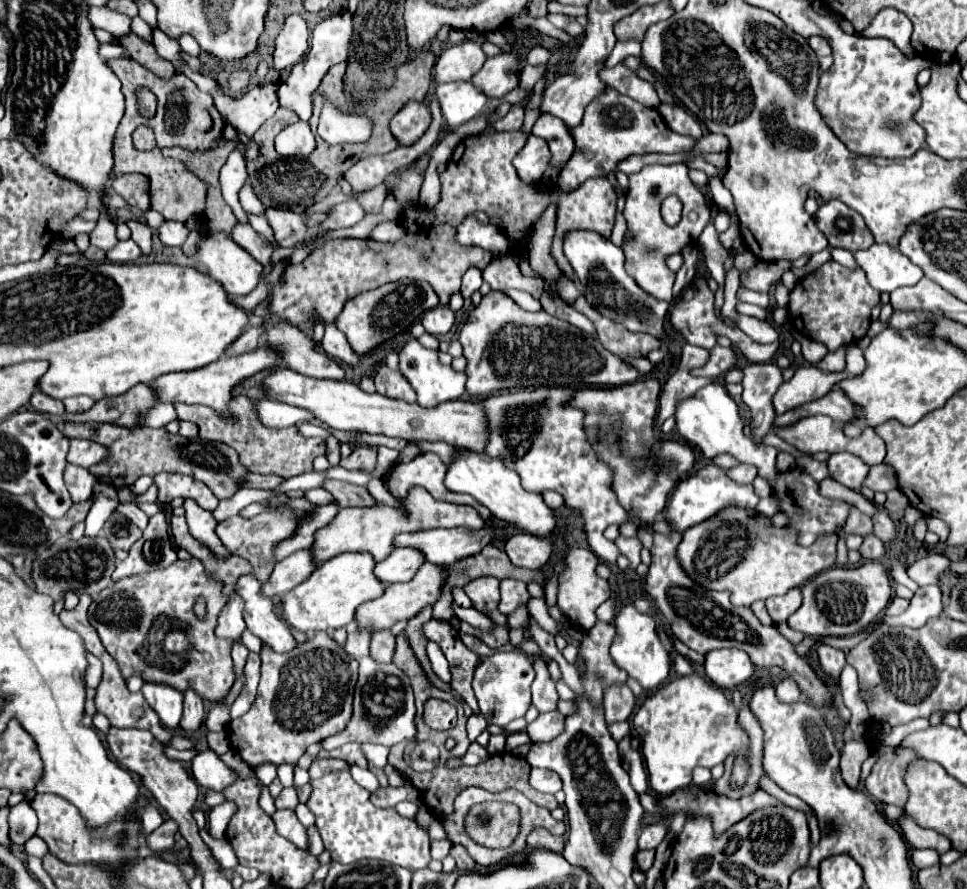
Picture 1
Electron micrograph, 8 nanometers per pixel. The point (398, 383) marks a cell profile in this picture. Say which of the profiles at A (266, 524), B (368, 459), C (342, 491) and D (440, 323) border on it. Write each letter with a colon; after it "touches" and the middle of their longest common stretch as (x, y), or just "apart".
A: apart
B: apart
C: apart
D: apart

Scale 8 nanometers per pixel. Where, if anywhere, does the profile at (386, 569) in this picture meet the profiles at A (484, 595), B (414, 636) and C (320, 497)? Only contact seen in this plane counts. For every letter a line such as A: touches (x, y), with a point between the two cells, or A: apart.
A: apart
B: apart
C: apart

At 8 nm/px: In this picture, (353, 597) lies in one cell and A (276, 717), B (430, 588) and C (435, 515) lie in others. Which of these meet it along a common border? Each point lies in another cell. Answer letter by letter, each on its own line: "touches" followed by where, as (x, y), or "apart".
A: touches (320, 631)
B: touches (369, 601)
C: touches (351, 551)

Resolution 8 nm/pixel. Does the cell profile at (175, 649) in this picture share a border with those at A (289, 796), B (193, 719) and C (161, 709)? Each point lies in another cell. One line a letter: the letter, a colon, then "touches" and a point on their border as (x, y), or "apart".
A: apart
B: touches (195, 693)
C: touches (165, 685)

